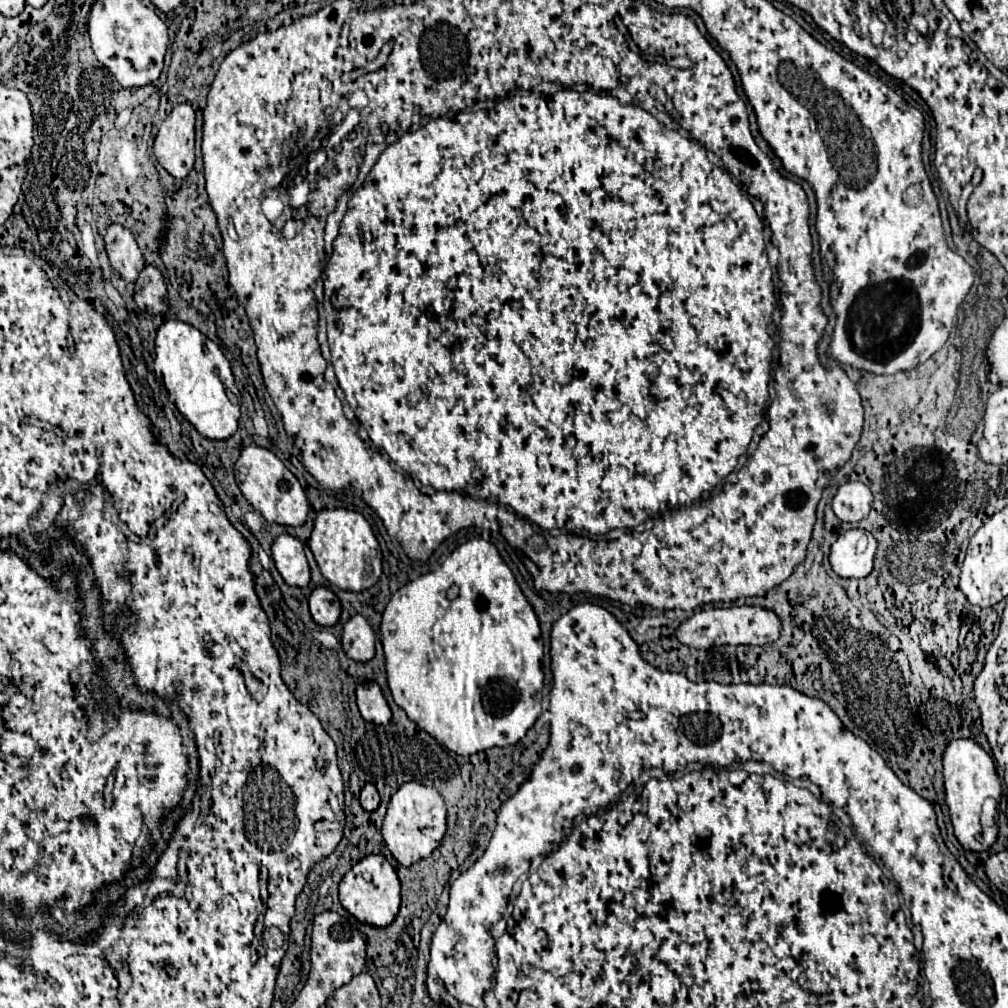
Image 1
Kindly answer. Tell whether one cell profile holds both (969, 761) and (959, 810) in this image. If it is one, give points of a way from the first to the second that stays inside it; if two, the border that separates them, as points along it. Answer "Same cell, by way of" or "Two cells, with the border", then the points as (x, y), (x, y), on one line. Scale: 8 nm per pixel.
Same cell, by way of (967, 787)

